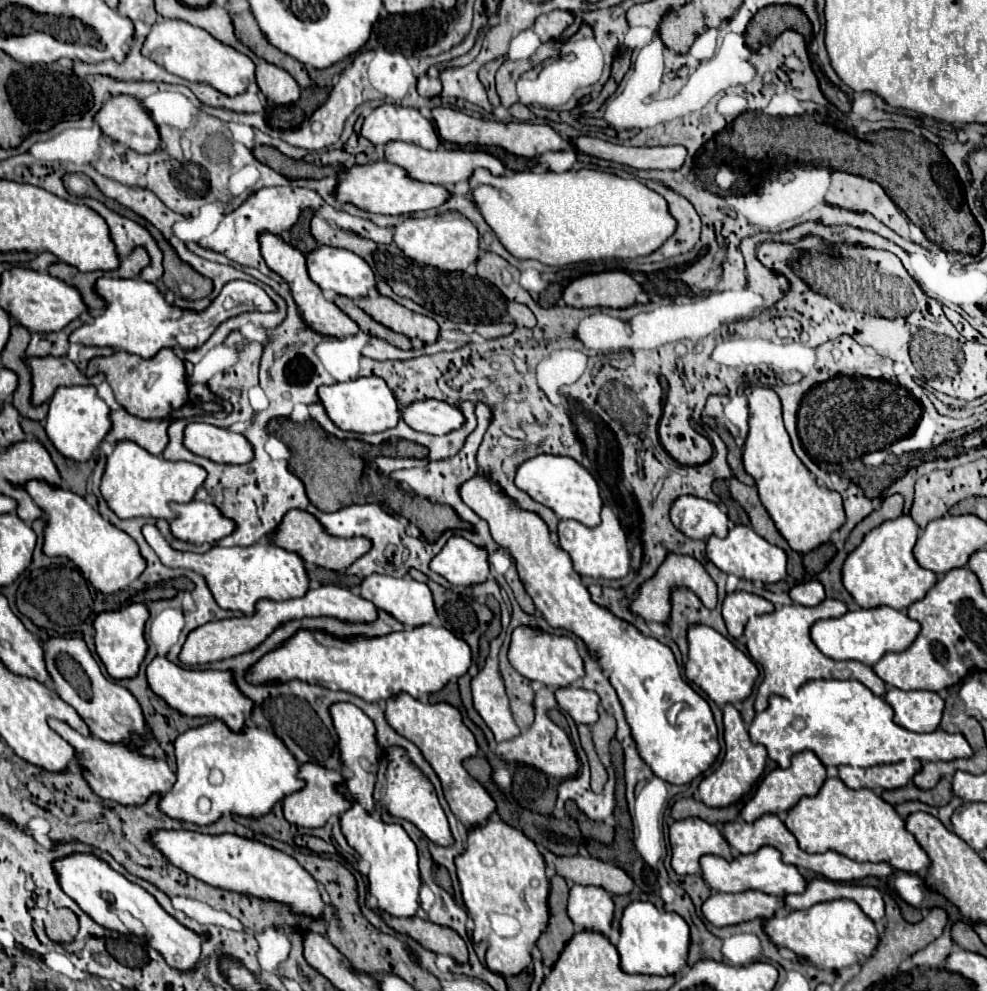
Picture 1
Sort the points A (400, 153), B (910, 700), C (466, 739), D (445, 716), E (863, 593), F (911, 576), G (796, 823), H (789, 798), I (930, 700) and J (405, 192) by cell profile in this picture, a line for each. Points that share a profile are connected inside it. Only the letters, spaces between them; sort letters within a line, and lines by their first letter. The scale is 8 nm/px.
A
B I
C D
E F
G
H
J

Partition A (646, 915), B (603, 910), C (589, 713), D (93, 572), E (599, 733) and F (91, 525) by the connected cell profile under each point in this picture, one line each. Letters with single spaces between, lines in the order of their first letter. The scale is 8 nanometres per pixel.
A
B
C
D F
E

